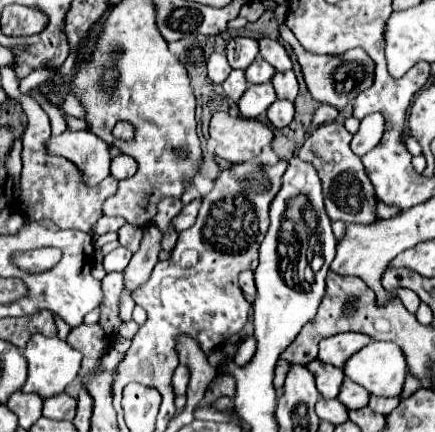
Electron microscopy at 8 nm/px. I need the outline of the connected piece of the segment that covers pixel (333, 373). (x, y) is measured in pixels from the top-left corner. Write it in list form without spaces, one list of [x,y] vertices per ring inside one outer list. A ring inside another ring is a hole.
[[[319,359],[311,361],[307,365],[307,369],[315,375],[315,383],[317,383],[317,389],[319,393],[325,397],[325,399],[335,399],[337,393],[339,393],[339,387],[341,387],[341,381],[343,381],[343,371],[339,367],[333,367],[333,365],[327,365]]]

